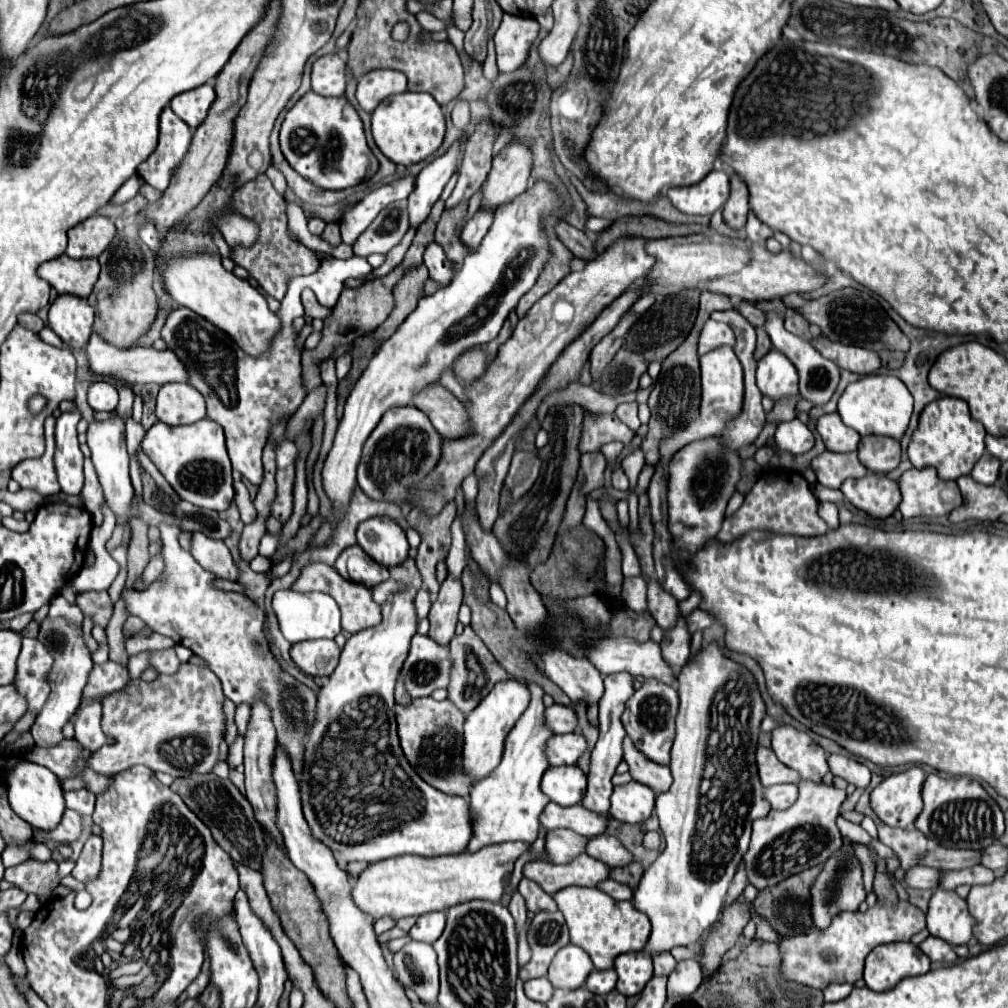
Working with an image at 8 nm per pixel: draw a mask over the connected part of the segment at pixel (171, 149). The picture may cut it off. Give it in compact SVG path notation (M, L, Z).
M170 107L160 115L160 137L154 153L138 165L138 175L152 187L164 191L174 171L182 165L192 141L192 129L180 121Z

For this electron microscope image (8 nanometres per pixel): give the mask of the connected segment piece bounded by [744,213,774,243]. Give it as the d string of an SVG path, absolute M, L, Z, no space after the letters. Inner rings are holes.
M754 213L748 215L748 223L746 223L744 231L746 231L748 241L760 241L760 243L766 243L766 239L774 235L774 231L770 227L766 227L762 221L758 221L754 217Z

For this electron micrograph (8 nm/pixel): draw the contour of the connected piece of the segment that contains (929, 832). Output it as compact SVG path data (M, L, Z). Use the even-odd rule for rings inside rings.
M928 775L922 789L924 811L916 819L916 827L932 841L952 849L986 849L1004 833L1004 813L984 787L968 777Z

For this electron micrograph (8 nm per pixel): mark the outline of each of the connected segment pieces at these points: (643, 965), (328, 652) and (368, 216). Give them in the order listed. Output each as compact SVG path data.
M644 951L618 955L614 961L614 969L618 973L616 989L626 997L638 995L654 975L652 957Z
M330 639L302 641L292 645L290 657L306 675L328 677L338 665L340 649L336 641L330 641Z
M404 177L404 179L396 179L390 185L382 185L380 189L370 191L360 203L350 207L340 221L342 241L352 245L388 203L406 199L414 189L414 179L416 177Z

